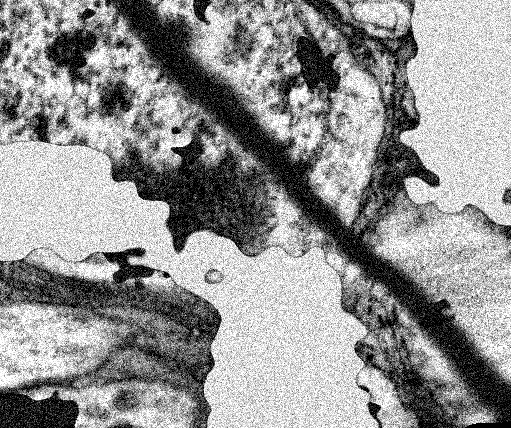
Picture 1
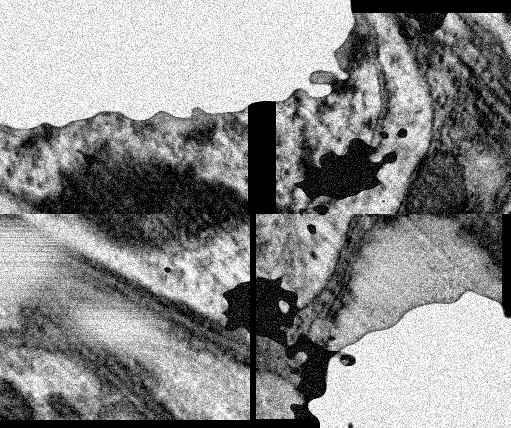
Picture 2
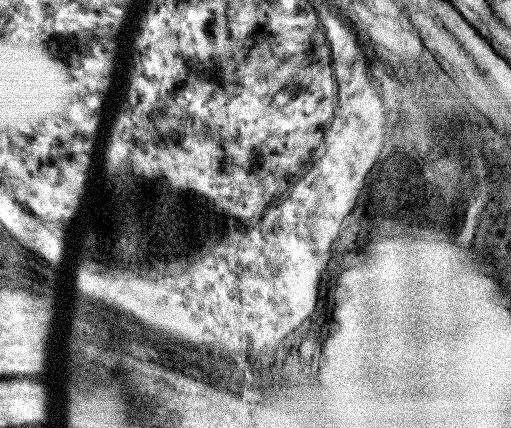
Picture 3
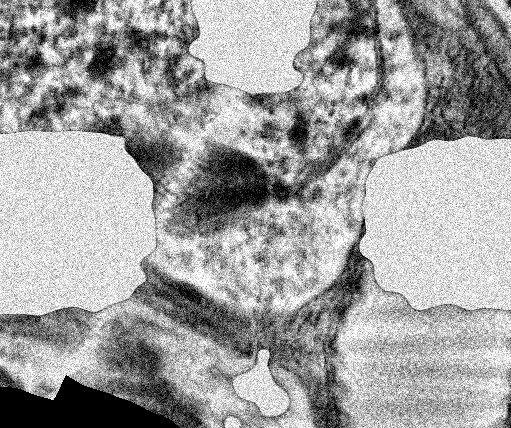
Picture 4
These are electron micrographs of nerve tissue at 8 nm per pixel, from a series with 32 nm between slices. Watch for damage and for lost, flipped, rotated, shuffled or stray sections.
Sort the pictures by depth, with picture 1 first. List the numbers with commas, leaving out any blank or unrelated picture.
1, 3, 4, 2

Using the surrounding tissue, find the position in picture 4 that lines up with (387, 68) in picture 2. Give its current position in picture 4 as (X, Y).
(386, 44)

